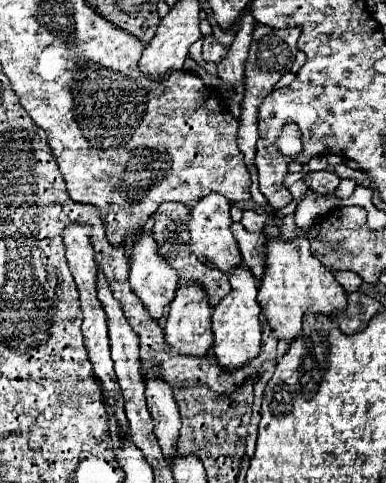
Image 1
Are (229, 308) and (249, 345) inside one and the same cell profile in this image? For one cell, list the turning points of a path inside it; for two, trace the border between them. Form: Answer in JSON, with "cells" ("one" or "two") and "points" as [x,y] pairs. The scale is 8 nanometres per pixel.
{"cells":"one","points":[[244,345]]}

